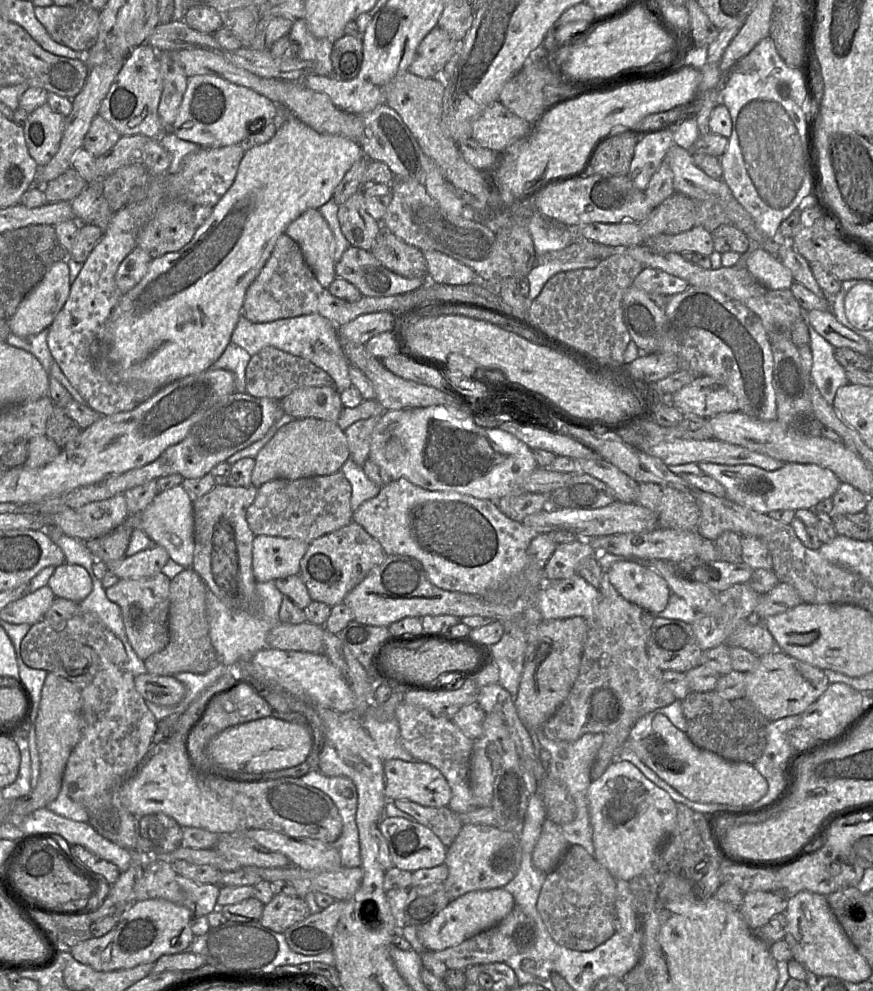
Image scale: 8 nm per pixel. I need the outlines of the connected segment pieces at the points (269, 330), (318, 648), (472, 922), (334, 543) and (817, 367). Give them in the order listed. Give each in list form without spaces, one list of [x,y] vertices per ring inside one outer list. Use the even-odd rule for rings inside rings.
[[[320,314],[279,319],[267,323],[254,323],[241,316],[233,331],[232,342],[245,349],[250,356],[260,352],[265,345],[270,345],[308,359],[331,376],[334,388],[338,393],[352,385],[349,376],[350,362],[342,349],[338,326]]]
[[[311,622],[301,624],[278,623],[267,636],[267,647],[281,650],[295,650],[324,653],[325,625]]]
[[[504,888],[468,892],[450,901],[435,917],[417,927],[417,937],[424,949],[440,951],[457,946],[503,920],[514,908],[512,895]]]
[[[351,521],[348,525],[325,534],[308,543],[300,564],[300,572],[312,601],[333,607],[342,603],[349,591],[355,587],[387,554],[381,544],[361,525]]]
[[[801,307],[801,319],[807,325],[812,353],[810,378],[826,402],[833,405],[838,388],[850,382],[846,370],[834,356],[835,348],[817,333],[807,316],[808,311]]]

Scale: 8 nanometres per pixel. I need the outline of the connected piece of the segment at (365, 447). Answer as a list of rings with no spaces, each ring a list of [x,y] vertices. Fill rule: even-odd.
[[[378,418],[359,420],[350,425],[345,431],[349,456],[361,467],[370,457],[370,441],[377,422]]]

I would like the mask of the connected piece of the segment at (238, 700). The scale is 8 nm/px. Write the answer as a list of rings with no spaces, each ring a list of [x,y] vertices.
[[[238,686],[215,695],[188,735],[187,749],[190,756],[196,760],[202,760],[210,767],[217,769],[218,766],[210,760],[206,752],[206,747],[210,740],[227,728],[269,716],[278,718],[274,715],[273,707],[268,704],[264,697],[246,686]]]

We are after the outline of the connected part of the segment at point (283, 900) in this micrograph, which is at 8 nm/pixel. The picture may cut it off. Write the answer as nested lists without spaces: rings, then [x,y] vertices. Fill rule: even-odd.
[[[277,894],[264,905],[259,921],[274,932],[284,933],[290,926],[309,915],[310,908],[304,898]]]

